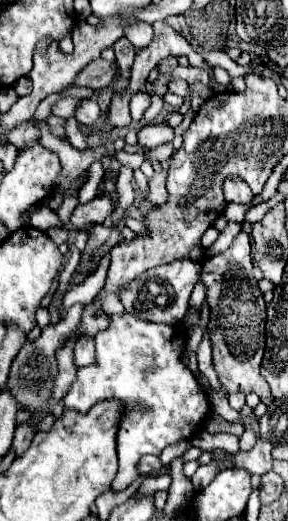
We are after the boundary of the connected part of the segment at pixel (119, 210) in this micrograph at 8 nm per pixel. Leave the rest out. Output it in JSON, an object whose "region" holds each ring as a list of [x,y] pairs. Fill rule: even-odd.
{"region":[[[122,166],[118,175],[116,188],[119,194],[116,208],[111,215],[112,228],[114,228],[124,216],[125,210],[133,204],[135,193],[132,186],[133,170]]]}

